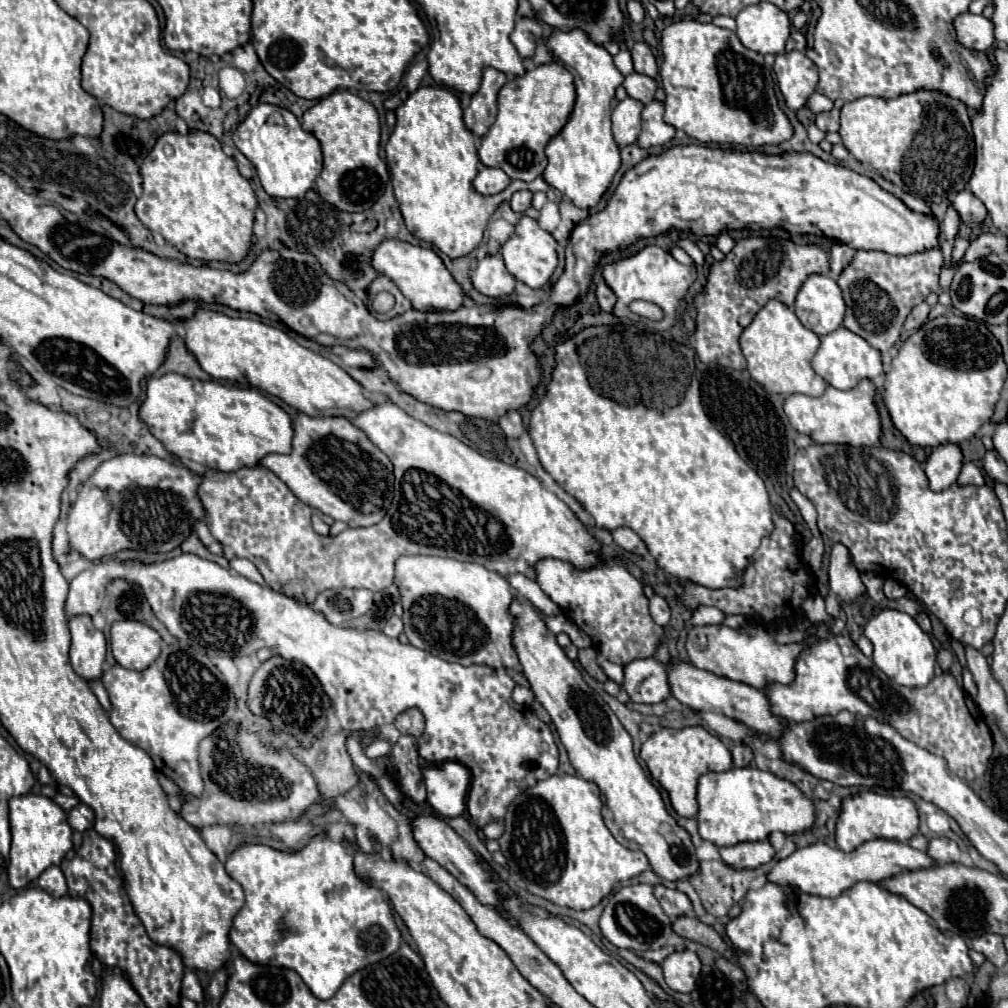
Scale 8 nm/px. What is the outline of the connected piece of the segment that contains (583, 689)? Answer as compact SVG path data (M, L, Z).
M516 599L510 613L516 617L512 643L520 657L522 671L530 681L536 699L550 713L572 767L580 777L598 785L604 803L602 817L614 839L628 849L640 849L648 857L654 873L662 879L684 881L696 875L700 871L696 847L688 831L682 829L666 811L658 787L652 785L636 761L632 739L618 717L602 701L602 697L586 685L576 665L564 655L562 647L556 643L556 637L548 633L544 621L528 601Z

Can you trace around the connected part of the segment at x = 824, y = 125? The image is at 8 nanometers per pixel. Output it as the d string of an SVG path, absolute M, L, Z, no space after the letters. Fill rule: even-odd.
M832 109L828 113L820 113L816 117L816 127L824 133L828 131L838 131L838 119L840 119L840 111L838 109Z

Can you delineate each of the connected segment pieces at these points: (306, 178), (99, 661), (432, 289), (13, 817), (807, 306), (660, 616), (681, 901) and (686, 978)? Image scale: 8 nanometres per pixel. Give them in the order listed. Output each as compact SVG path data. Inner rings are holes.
M256 105L232 135L234 145L254 163L262 187L272 197L304 197L322 171L320 143L302 131L292 111L278 105Z
M78 615L68 621L72 633L70 663L84 681L102 679L102 665L106 661L106 637L92 625L88 615Z
M386 239L376 247L372 255L372 267L378 273L390 277L398 285L402 295L408 297L412 307L418 311L432 311L432 309L454 311L464 305L466 293L462 285L452 277L452 273L446 269L442 259L430 247L412 245L398 239Z
M24 795L10 799L10 867L8 883L14 889L24 889L40 877L50 865L60 865L64 855L74 847L72 845L72 827L68 825L66 811L60 809L52 799L42 795Z
M810 275L800 287L794 313L800 323L816 335L826 335L842 325L844 299L836 281L828 275Z
M654 595L650 599L650 615L652 615L654 623L658 623L662 627L668 625L668 621L670 621L670 607L668 607L668 603L666 603L664 597Z
M656 885L654 887L654 897L660 901L664 913L670 919L688 915L692 911L690 899L684 893L680 893L678 889L670 889L670 887L664 887L664 885Z
M688 949L674 951L664 959L662 969L670 989L680 993L690 993L700 975L700 959L694 951L688 951Z

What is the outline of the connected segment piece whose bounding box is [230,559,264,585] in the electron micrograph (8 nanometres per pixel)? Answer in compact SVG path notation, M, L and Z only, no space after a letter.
M232 559L232 561L230 561L230 569L234 569L236 573L240 573L240 575L244 575L244 577L248 577L248 579L264 585L262 575L258 573L258 569L256 569L248 559Z

